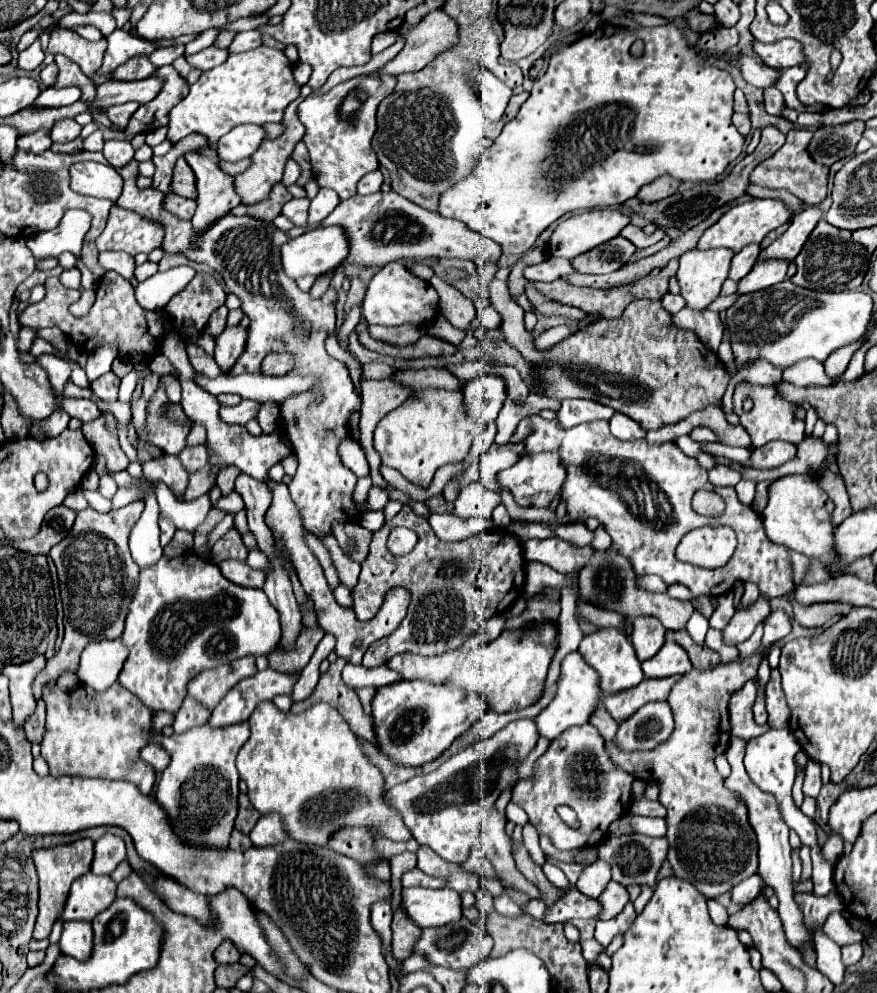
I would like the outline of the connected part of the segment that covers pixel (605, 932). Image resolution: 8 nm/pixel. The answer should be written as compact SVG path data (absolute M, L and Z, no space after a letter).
M626 903L626 907L622 909L622 913L616 915L616 919L610 919L610 921L598 921L598 923L596 923L594 939L596 939L602 947L608 947L610 941L612 941L616 935L628 931L628 927L632 925L634 919L636 919L634 905L632 905L632 903Z

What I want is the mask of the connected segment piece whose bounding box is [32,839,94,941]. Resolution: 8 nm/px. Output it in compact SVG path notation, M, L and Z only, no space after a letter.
M80 839L80 841L68 843L68 845L58 845L58 847L50 847L50 849L36 849L32 857L36 863L38 877L40 877L40 903L38 903L40 915L38 915L36 929L34 929L34 939L40 941L40 939L48 939L52 925L60 919L72 881L90 871L92 857L94 857L94 841Z

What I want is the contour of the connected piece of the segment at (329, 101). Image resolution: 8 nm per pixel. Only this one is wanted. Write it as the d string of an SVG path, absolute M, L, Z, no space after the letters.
M358 75L354 79L348 79L336 87L332 87L328 93L320 95L308 95L300 107L300 119L306 125L306 135L304 143L310 153L310 163L314 171L314 179L318 187L328 187L338 193L340 199L348 199L356 195L356 183L370 171L376 171L380 167L376 153L370 145L374 133L376 133L376 109L382 103L384 97L388 97L396 87L396 77L394 75Z

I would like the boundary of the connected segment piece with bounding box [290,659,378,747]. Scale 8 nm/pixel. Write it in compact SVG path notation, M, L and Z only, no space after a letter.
M338 659L336 663L332 663L330 669L320 677L320 683L318 683L316 691L310 695L310 699L294 703L290 711L302 713L308 707L312 707L314 703L328 703L334 709L338 709L338 713L344 717L344 721L350 725L350 729L356 737L366 739L374 747L378 747L372 717L362 711L362 705L360 705L356 691L342 681L340 673L342 673L344 665L346 665L346 659Z

